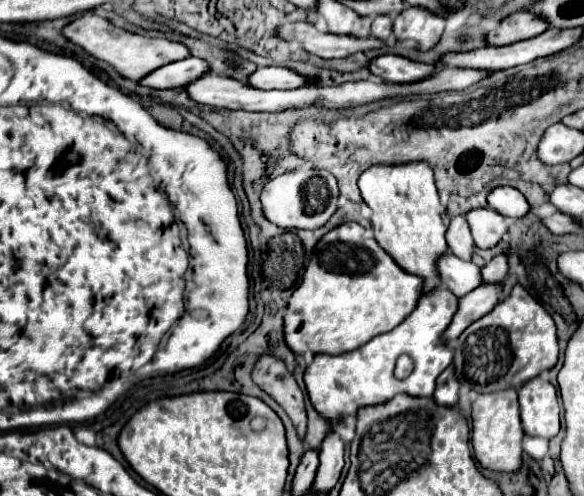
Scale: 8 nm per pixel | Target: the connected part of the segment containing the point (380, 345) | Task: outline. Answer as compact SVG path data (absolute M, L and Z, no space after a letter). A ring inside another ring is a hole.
M446 287L428 291L420 297L416 309L404 319L396 329L376 335L372 341L364 343L360 349L340 353L340 355L316 355L304 371L304 385L310 395L314 409L328 421L344 419L356 415L358 407L384 403L396 393L408 393L418 397L428 397L434 393L436 377L450 365L452 349L440 341L442 331L452 321L456 313L458 299ZM400 355L410 355L414 369L406 379L394 377L394 365Z

